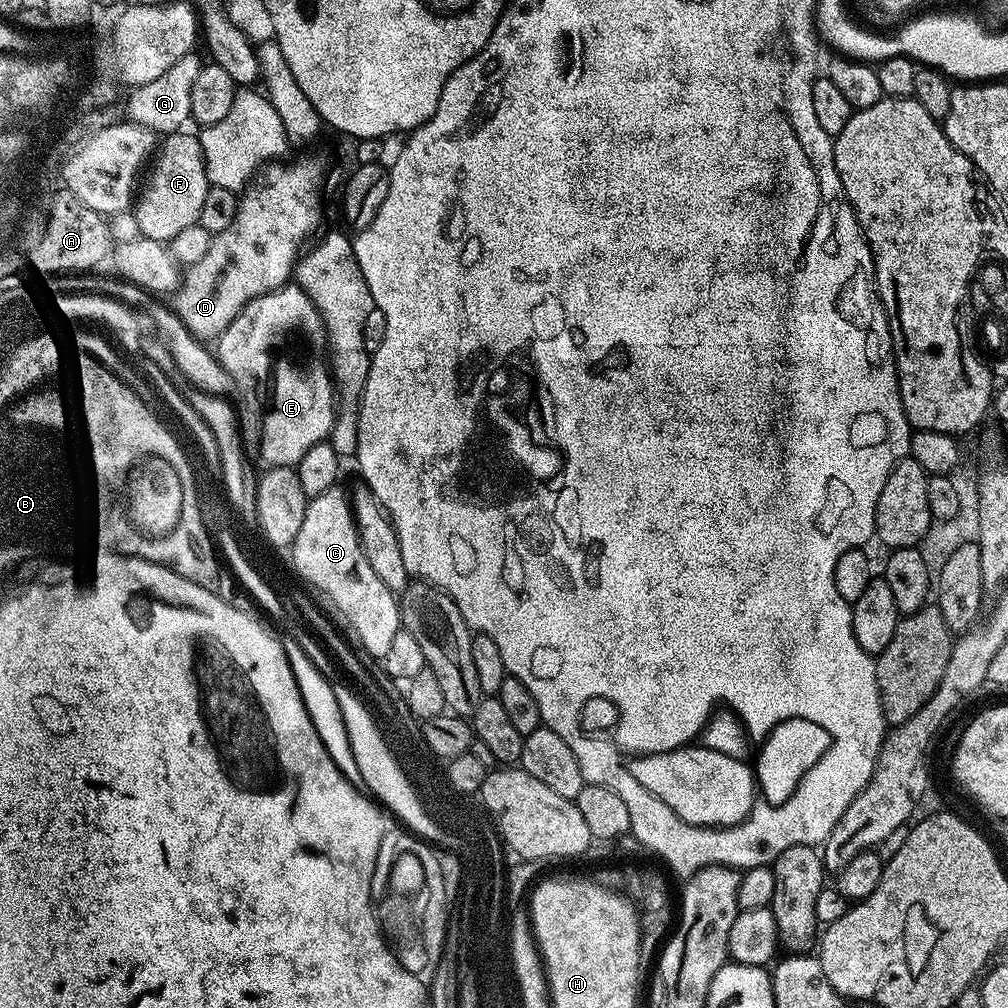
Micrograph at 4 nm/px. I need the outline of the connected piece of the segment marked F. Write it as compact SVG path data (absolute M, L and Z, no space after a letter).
M171 134L163 137L164 145L161 146L144 185L143 180L139 185L138 195L134 200L134 213L140 227L139 235L143 238L169 242L179 231L199 221L202 201L206 198L210 185L199 139L195 135L184 135Z

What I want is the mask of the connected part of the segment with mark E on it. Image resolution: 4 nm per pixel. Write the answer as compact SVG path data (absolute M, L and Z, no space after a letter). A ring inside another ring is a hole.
M285 286L276 289L274 292L265 292L263 296L258 296L248 303L238 314L238 318L234 318L234 322L230 322L227 330L218 337L218 343L215 345L217 348L214 348L215 355L218 357L221 367L234 380L234 386L236 387L235 399L240 399L240 404L238 403L239 435L243 441L245 457L252 462L256 460L256 464L260 467L260 470L295 466L302 458L302 454L306 454L306 450L310 450L310 446L329 439L334 419L334 388L330 383L330 368L326 363L326 333L323 323L320 321L320 311L313 306L312 299L307 294L297 291L295 293L297 320L292 320L292 292L290 289L291 287Z

